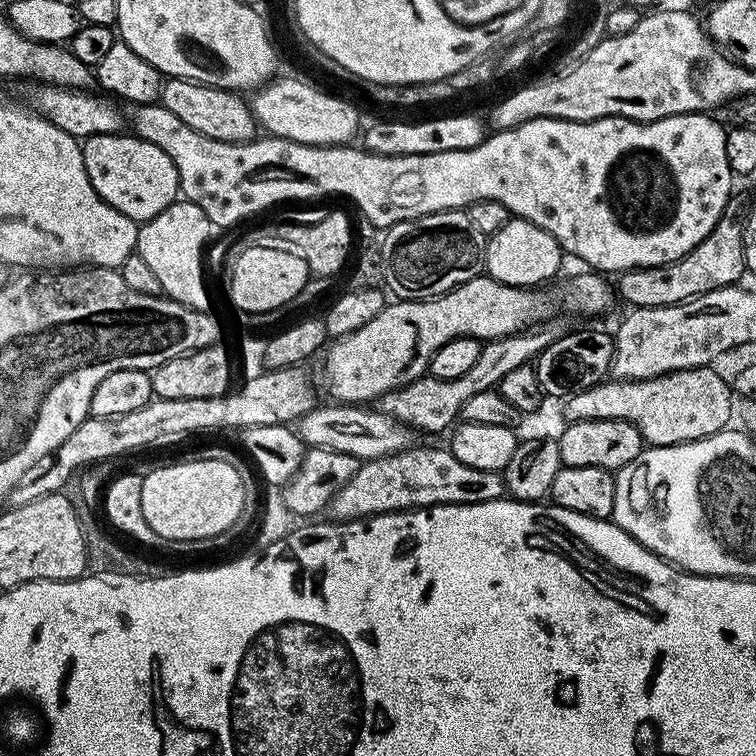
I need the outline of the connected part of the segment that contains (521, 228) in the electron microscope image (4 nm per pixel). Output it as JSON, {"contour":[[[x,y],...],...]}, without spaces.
{"contour":[[[509,218],[502,230],[487,237],[484,249],[484,268],[487,275],[511,288],[535,289],[559,270],[563,260],[566,260],[565,253],[549,232],[534,226],[534,222],[519,218]]]}

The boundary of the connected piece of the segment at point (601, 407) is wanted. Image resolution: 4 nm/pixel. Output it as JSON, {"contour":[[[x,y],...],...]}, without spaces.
{"contour":[[[710,367],[687,368],[681,372],[670,372],[667,376],[655,376],[649,380],[622,380],[608,378],[586,390],[576,392],[563,401],[565,421],[574,420],[625,420],[640,431],[645,445],[661,448],[671,444],[687,444],[690,440],[701,440],[716,432],[723,432],[733,419],[731,400],[734,392],[730,384],[718,376]]]}

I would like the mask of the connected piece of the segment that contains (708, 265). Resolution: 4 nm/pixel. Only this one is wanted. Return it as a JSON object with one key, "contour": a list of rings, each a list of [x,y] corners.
{"contour":[[[734,194],[731,196],[726,202],[726,206],[722,210],[722,218],[718,218],[718,222],[714,226],[714,230],[710,230],[710,234],[706,238],[702,238],[702,242],[698,242],[698,246],[694,246],[694,250],[690,250],[687,252],[683,258],[683,260],[674,263],[674,264],[659,264],[657,268],[632,268],[629,272],[619,273],[615,277],[614,280],[614,288],[618,293],[619,299],[620,296],[622,299],[628,303],[628,306],[632,308],[665,308],[668,304],[679,304],[693,296],[701,296],[702,294],[706,294],[707,292],[713,292],[714,290],[718,290],[719,288],[727,288],[729,286],[735,285],[739,283],[739,280],[743,275],[745,275],[746,269],[744,267],[744,222],[746,219],[746,200],[743,200],[740,197],[740,194]]]}

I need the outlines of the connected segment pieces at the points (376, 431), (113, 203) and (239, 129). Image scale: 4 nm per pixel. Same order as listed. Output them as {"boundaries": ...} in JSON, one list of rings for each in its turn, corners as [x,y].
{"boundaries":[[[[339,402],[321,403],[319,406],[313,406],[305,416],[298,420],[298,435],[304,441],[308,448],[329,448],[338,450],[342,454],[356,456],[361,462],[377,460],[380,456],[393,456],[395,452],[402,452],[406,448],[413,447],[414,437],[413,429],[387,416],[385,412],[373,410],[368,406],[353,406],[351,404],[342,404]]],[[[135,134],[89,136],[83,141],[84,165],[90,186],[114,210],[143,222],[162,214],[180,196],[178,170],[161,148]]],[[[174,76],[161,83],[159,103],[170,110],[174,118],[182,118],[190,130],[206,134],[206,138],[235,144],[247,144],[248,141],[257,139],[256,115],[252,113],[249,101],[243,95],[228,92],[225,88],[215,88],[209,84],[199,84],[196,80],[183,80]]]]}

